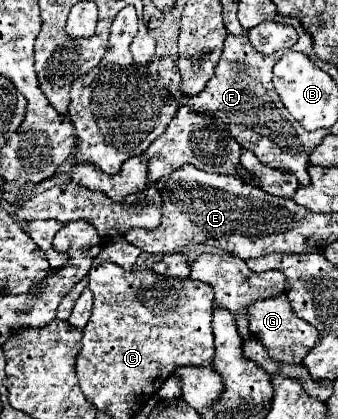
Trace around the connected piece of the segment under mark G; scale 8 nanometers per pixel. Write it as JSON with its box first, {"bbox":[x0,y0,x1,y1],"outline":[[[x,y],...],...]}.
{"bbox":[247,293,319,365],"outline":[[[285,293],[275,295],[273,299],[259,299],[257,303],[249,305],[247,311],[247,321],[249,321],[249,331],[255,339],[259,339],[269,357],[275,359],[277,363],[295,363],[299,365],[303,357],[313,349],[313,345],[319,341],[319,331],[311,327],[311,323],[299,319],[291,309],[290,302]]]}

